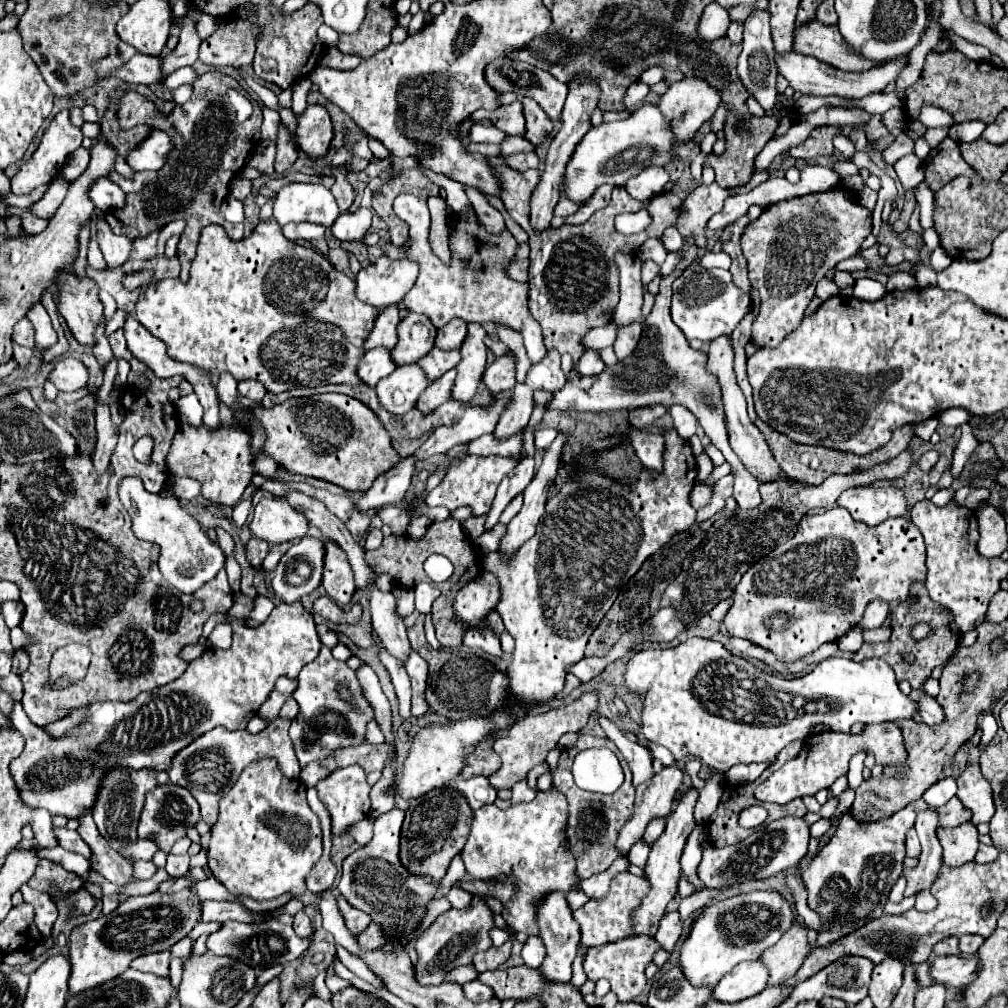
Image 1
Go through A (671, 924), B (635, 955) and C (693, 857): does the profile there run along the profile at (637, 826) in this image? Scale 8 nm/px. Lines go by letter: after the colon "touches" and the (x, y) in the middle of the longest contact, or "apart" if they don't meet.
A: apart
B: apart
C: apart

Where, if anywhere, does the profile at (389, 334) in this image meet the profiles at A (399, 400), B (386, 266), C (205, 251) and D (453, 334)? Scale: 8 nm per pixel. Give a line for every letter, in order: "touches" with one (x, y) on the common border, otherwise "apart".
A: apart
B: touches (389, 305)
C: touches (371, 331)
D: apart

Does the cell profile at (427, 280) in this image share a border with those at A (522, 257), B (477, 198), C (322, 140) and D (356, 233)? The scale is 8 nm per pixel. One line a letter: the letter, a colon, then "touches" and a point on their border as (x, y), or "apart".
A: touches (508, 266)
B: touches (483, 222)
C: apart
D: apart

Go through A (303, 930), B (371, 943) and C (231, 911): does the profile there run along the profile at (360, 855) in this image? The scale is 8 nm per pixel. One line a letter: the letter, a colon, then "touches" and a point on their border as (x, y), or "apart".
A: apart
B: touches (380, 929)
C: apart

